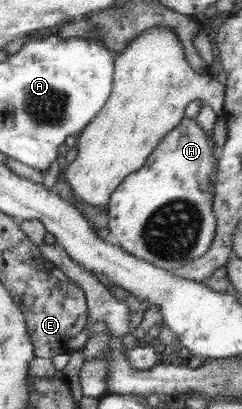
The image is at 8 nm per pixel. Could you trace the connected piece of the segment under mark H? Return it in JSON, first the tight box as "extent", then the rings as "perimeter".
{"extent":[106,118,218,270],"perimeter":[[[183,118],[182,122],[178,123],[178,126],[170,130],[165,137],[158,143],[150,156],[146,158],[146,164],[141,169],[131,173],[127,178],[118,186],[118,189],[110,195],[110,202],[107,204],[107,224],[106,228],[109,229],[110,239],[117,245],[122,247],[125,251],[134,255],[135,258],[143,259],[145,262],[153,263],[157,267],[162,267],[165,270],[178,269],[179,267],[187,264],[202,256],[207,252],[210,245],[213,244],[214,232],[216,229],[216,218],[212,210],[214,177],[217,174],[218,150],[214,151],[213,140],[211,135],[207,135],[207,132],[198,126],[194,120],[189,118]]]}

